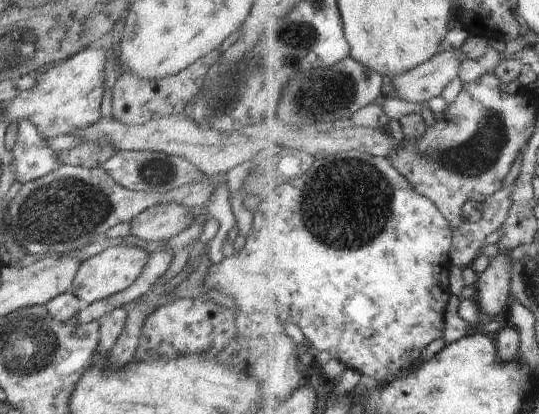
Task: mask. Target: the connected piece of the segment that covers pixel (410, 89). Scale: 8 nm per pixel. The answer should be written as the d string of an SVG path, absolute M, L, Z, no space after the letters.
M449 48L439 52L426 64L393 79L393 92L397 98L413 103L423 103L441 97L445 89L459 77L461 63L467 59L463 49Z

